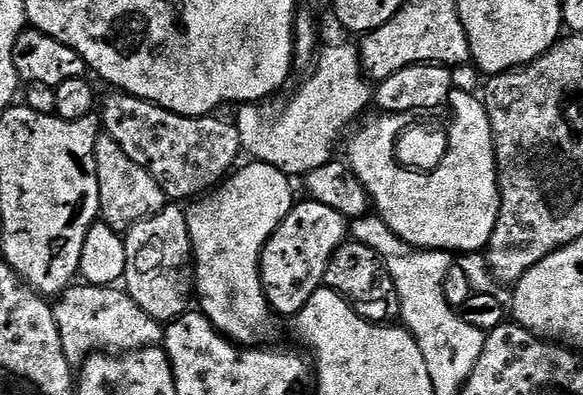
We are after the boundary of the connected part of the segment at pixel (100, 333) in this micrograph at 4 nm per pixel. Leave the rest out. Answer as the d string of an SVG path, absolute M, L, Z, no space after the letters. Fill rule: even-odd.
M83 282L73 283L60 293L54 311L58 334L62 338L62 350L66 358L73 362L83 361L93 354L134 352L164 343L165 325L143 312L127 291L116 286L103 288Z

